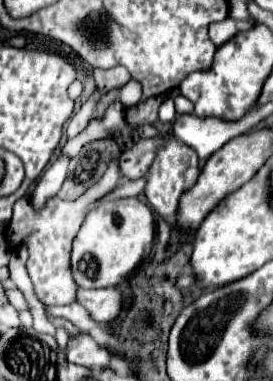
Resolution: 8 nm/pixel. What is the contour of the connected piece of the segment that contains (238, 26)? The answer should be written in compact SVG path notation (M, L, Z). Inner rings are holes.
M225 19L225 21L221 21L221 23L213 23L211 27L209 27L209 37L211 37L211 41L217 45L217 47L221 47L223 43L227 43L227 41L231 41L237 33L245 33L245 31L249 31L251 29L251 25L249 23L245 23L245 21L235 21L235 19Z

